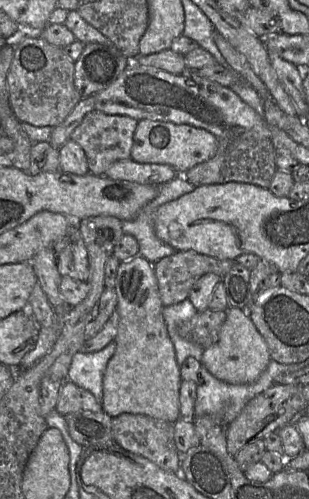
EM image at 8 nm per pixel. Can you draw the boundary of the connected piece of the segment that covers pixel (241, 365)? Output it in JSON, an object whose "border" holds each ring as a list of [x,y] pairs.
{"border":[[[228,307],[226,313],[227,317],[219,331],[218,340],[204,350],[200,363],[214,377],[226,383],[252,383],[264,372],[271,360],[268,346],[247,310]]]}

